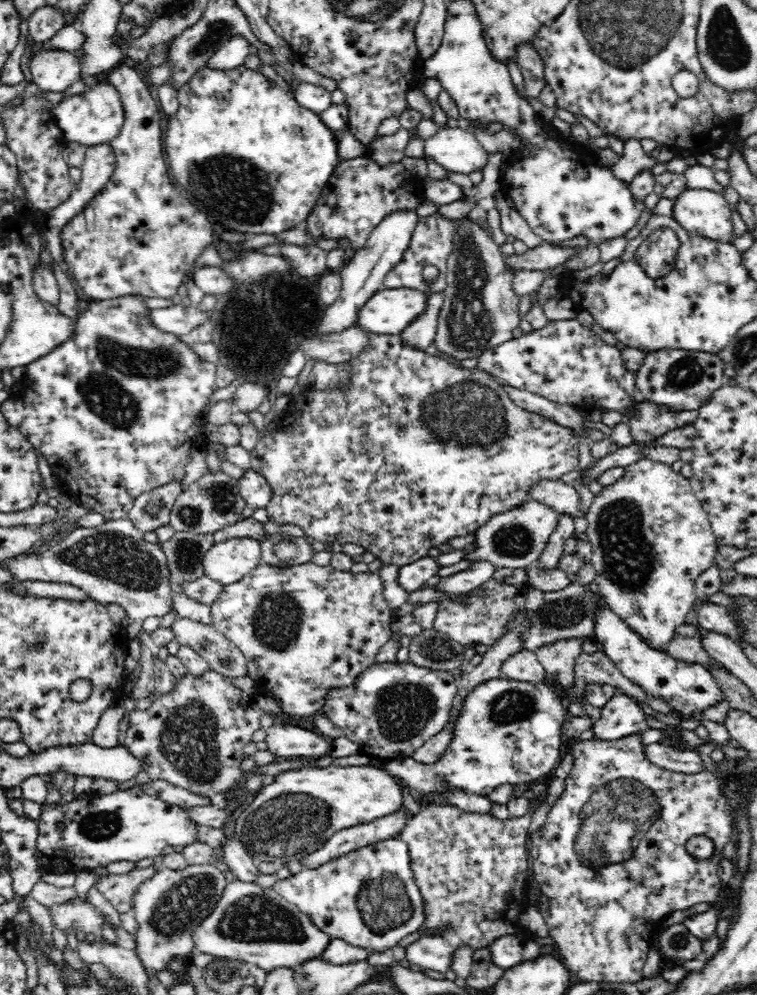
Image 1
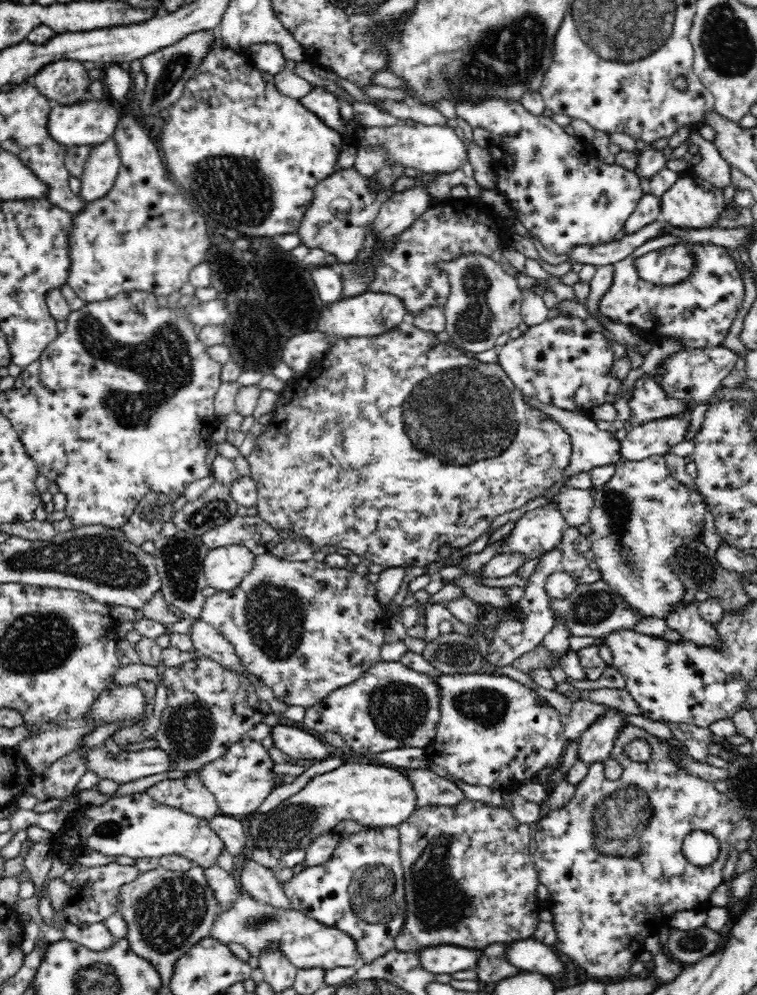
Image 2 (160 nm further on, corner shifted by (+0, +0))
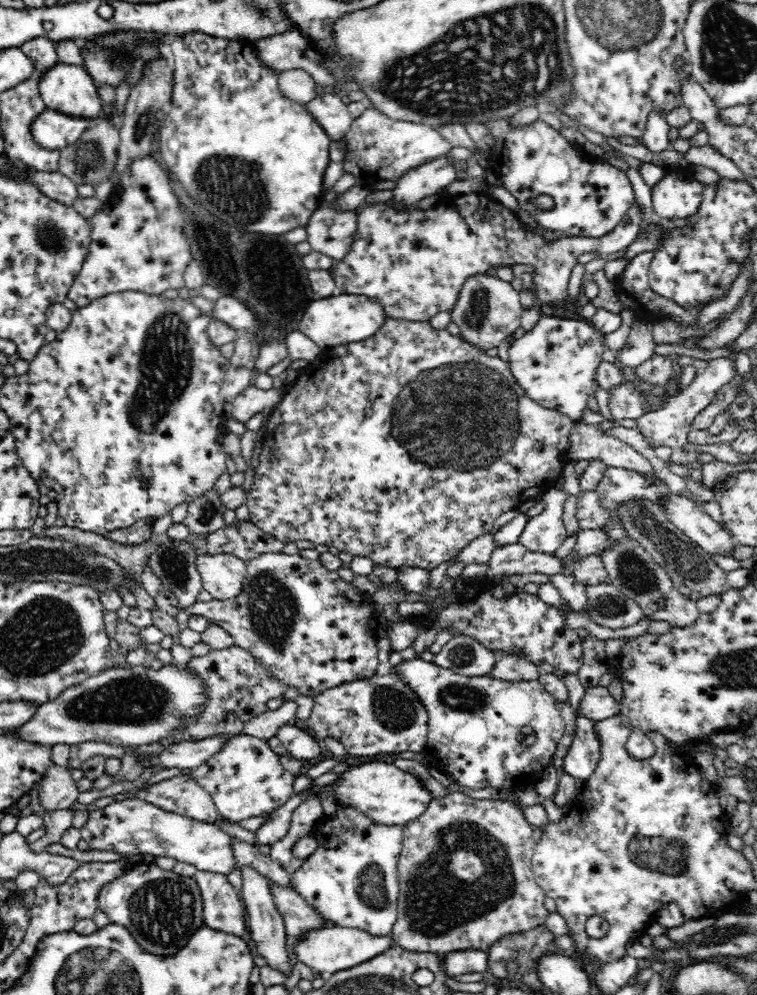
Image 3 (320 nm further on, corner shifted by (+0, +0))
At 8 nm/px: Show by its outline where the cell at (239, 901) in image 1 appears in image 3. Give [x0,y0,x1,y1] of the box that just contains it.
[295,925,396,976]

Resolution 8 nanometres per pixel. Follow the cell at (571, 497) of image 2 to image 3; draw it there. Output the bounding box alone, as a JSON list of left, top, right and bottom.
[576,491,610,530]

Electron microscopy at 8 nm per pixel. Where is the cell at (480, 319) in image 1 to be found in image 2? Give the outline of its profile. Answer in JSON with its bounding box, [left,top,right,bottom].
[442,253,523,354]

